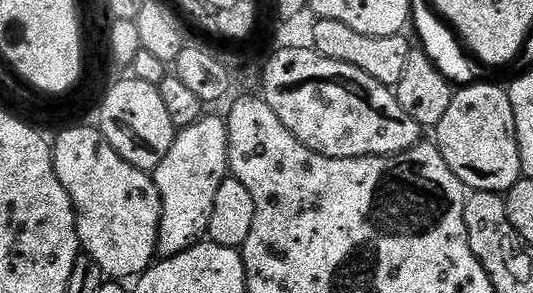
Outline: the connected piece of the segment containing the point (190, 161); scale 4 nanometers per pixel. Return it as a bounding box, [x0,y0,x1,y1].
[152,116,229,258]

